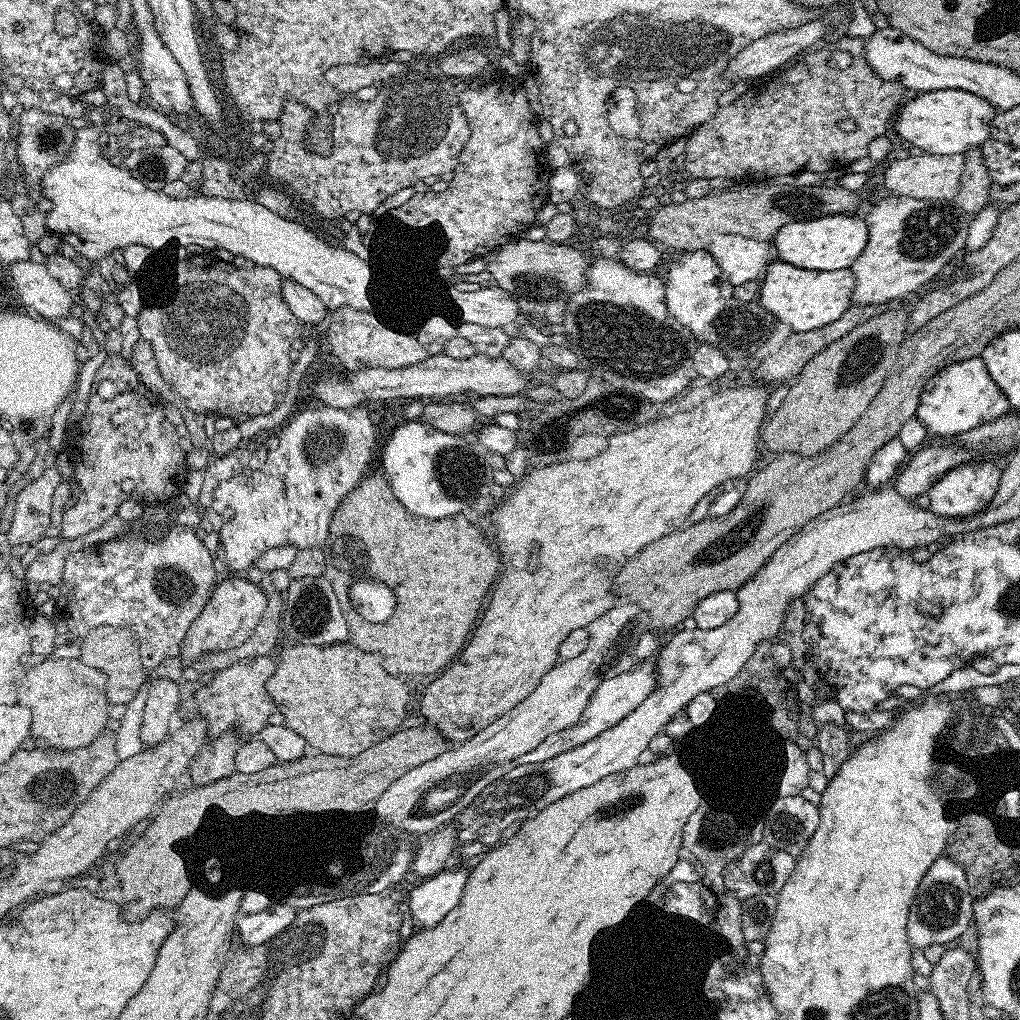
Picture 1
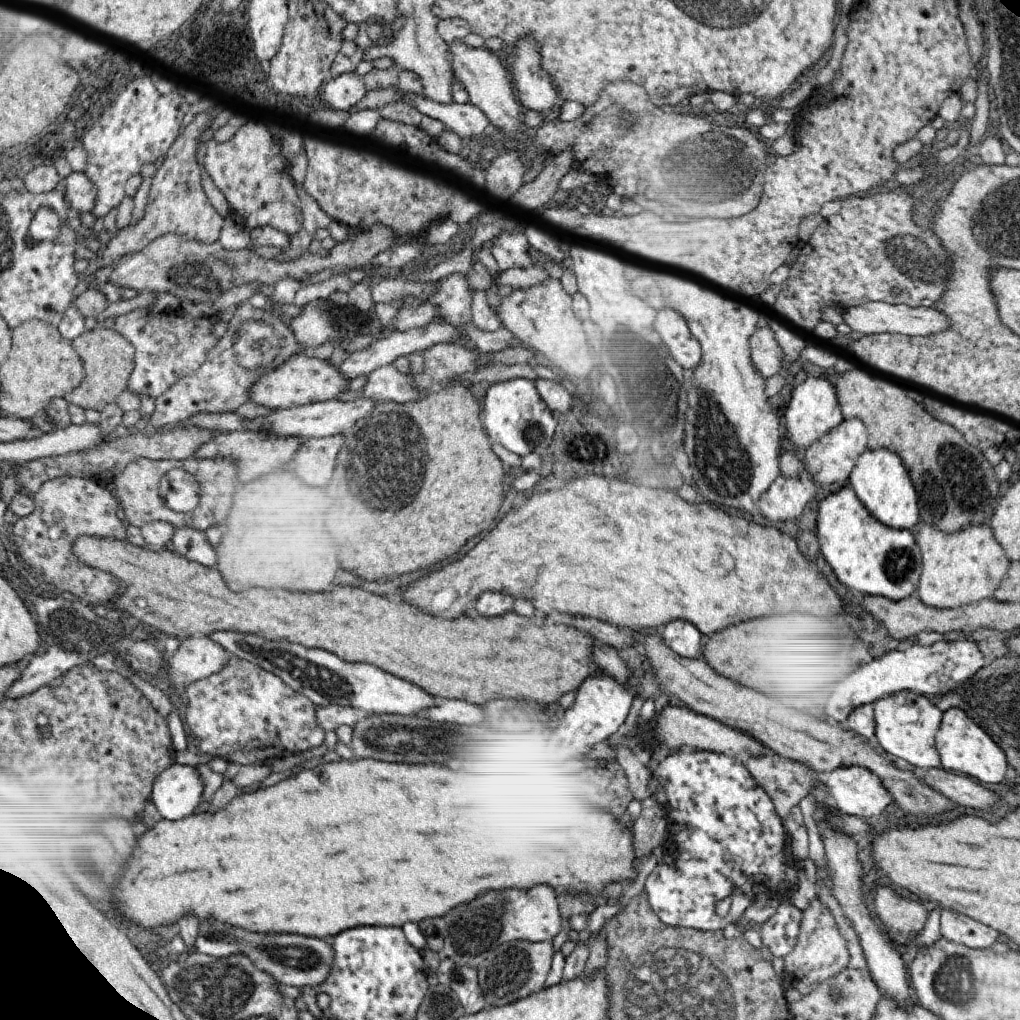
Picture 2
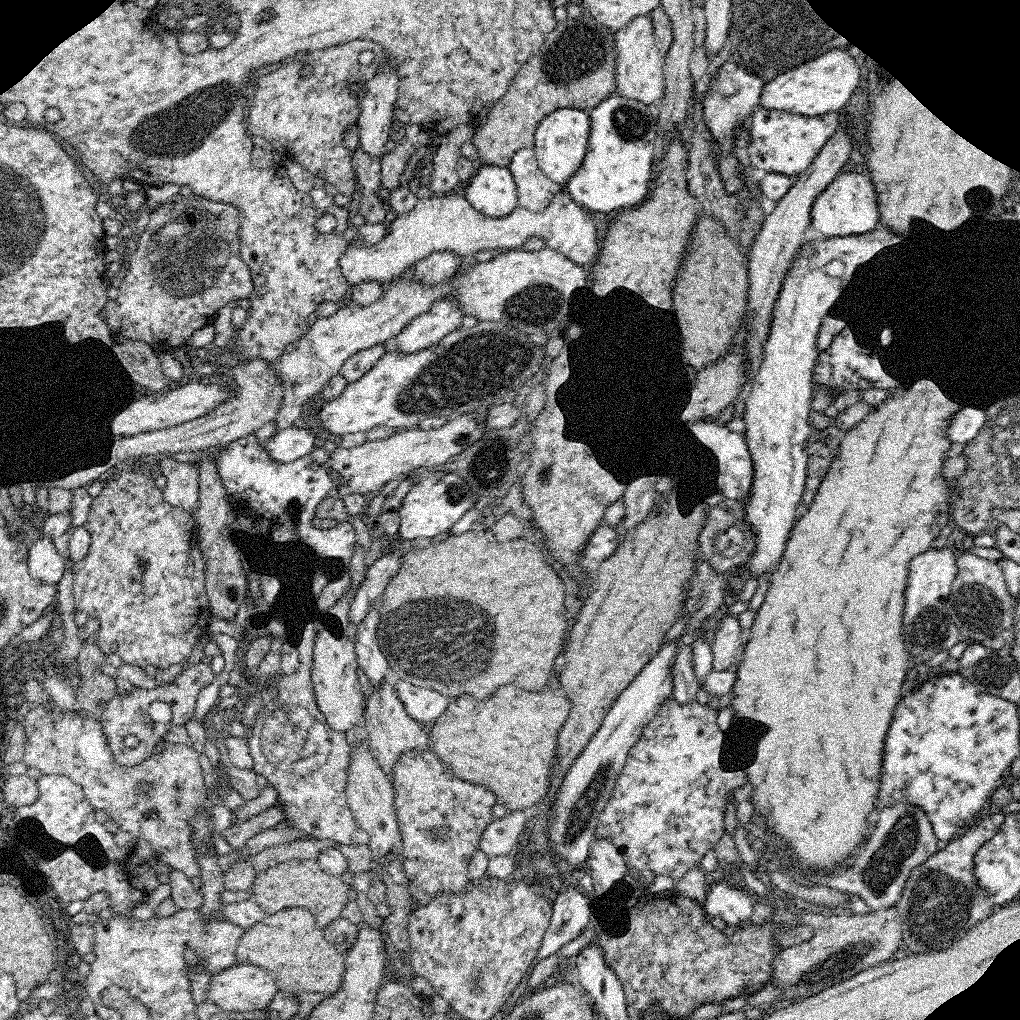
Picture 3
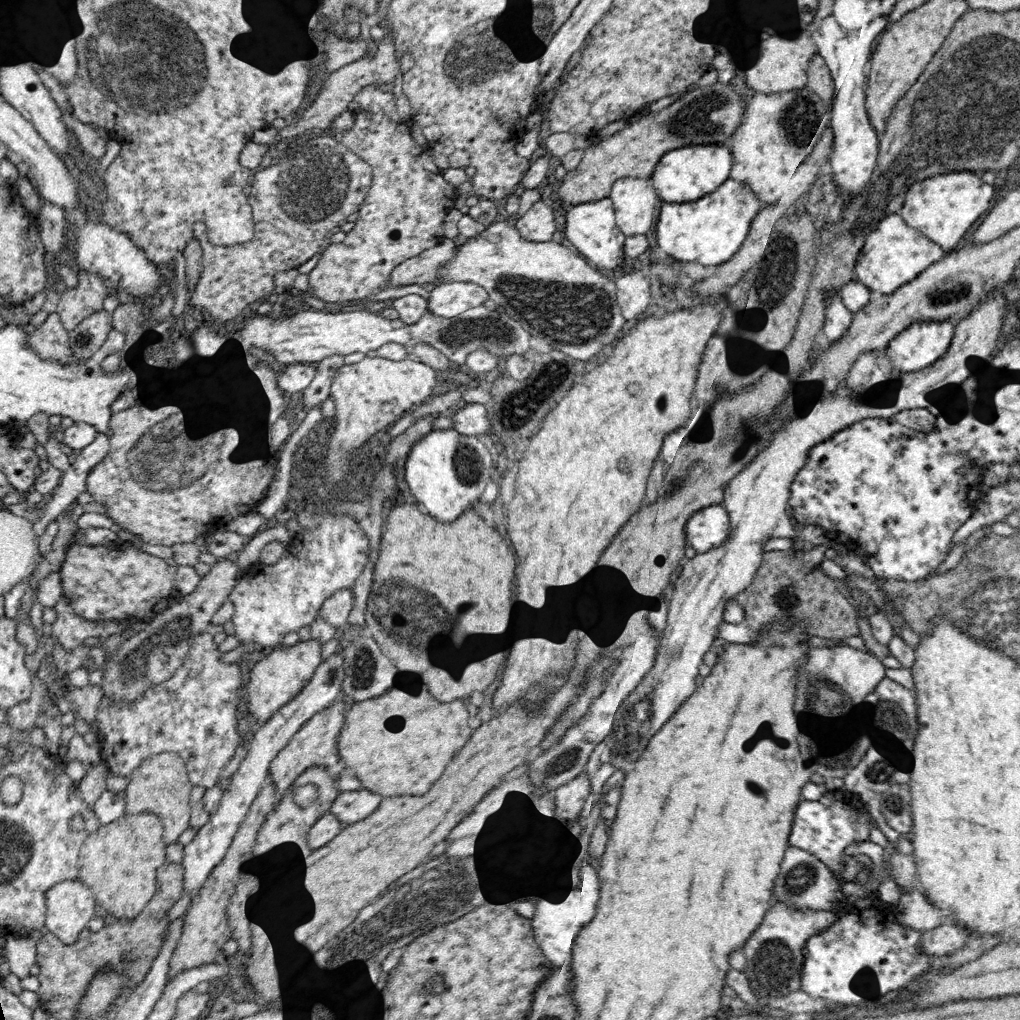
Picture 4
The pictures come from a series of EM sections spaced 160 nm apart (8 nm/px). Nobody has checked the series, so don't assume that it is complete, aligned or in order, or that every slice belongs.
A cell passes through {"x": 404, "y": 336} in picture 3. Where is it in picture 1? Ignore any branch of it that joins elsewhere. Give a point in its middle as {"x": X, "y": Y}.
{"x": 491, "y": 308}

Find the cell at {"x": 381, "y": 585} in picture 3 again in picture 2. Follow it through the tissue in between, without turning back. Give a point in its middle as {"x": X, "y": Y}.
{"x": 385, "y": 383}

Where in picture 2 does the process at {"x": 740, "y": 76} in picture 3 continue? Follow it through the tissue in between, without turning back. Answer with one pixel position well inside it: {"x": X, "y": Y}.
{"x": 929, "y": 671}

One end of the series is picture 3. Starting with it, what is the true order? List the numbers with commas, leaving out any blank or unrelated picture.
3, 2, 4, 1

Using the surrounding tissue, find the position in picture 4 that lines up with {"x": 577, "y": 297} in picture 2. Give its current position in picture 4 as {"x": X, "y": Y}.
{"x": 390, "y": 358}

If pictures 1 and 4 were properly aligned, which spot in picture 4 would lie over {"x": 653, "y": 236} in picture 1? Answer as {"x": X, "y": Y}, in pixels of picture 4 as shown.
{"x": 544, "y": 203}

